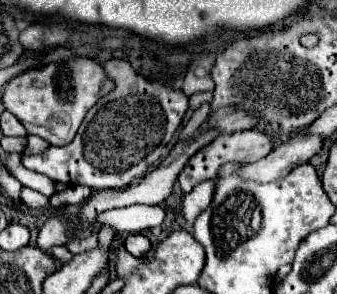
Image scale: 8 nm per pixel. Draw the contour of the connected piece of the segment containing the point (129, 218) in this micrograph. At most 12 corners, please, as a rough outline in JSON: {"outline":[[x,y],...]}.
{"outline":[[130,205],[98,217],[118,233],[140,233],[160,225],[160,205]]}

